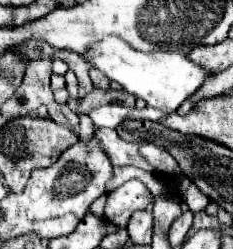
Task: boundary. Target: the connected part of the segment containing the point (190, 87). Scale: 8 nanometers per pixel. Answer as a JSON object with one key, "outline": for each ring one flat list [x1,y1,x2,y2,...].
{"outline":[[115,35,99,43,93,43,91,47,87,47,87,51,81,51,79,55,87,63,97,67,105,77,119,83,127,93,141,97,147,105,167,113,175,111,191,93,195,93,211,77,205,69,191,63,185,53,179,53,179,51,141,53]]}

